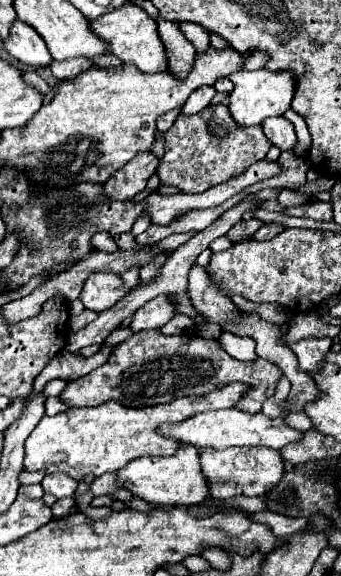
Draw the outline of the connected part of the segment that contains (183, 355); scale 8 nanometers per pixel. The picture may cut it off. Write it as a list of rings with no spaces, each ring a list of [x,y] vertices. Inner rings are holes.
[[[145,329],[119,343],[105,365],[97,367],[85,377],[67,381],[67,387],[59,399],[69,407],[93,407],[105,401],[119,401],[125,407],[149,407],[157,403],[169,403],[181,395],[203,395],[227,383],[241,381],[249,387],[249,391],[235,403],[235,409],[257,413],[261,411],[261,405],[275,393],[277,381],[281,377],[283,371],[267,359],[233,359],[217,339],[207,339],[193,331],[181,335],[163,335],[161,329]]]

